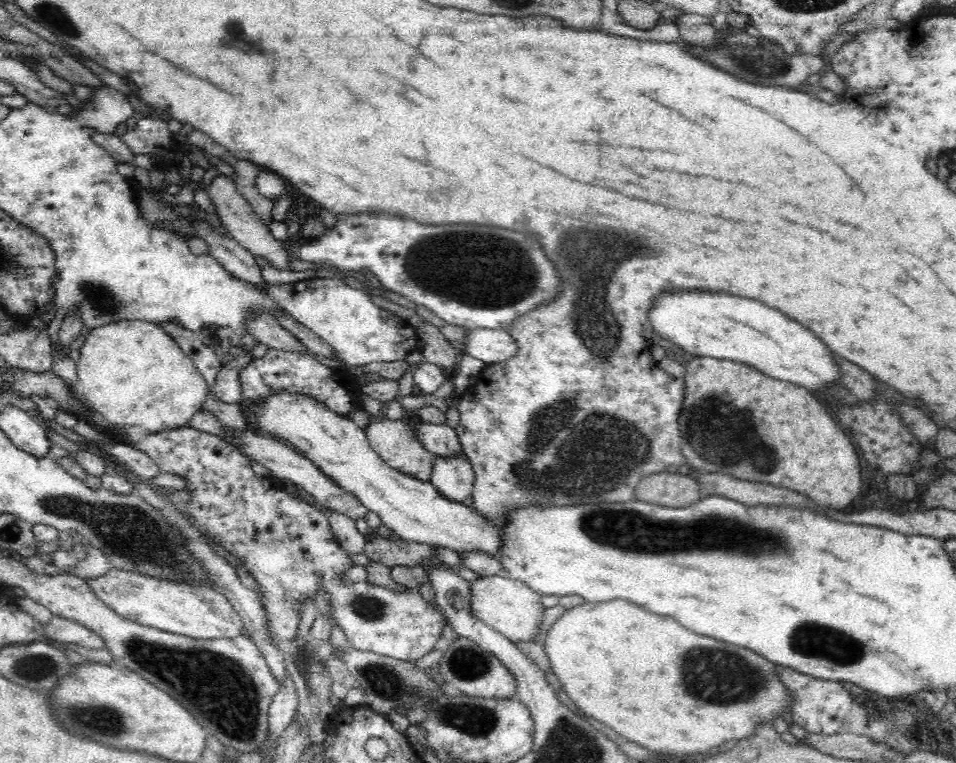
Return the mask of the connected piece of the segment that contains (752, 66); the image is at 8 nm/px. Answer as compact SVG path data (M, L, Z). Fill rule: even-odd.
M730 30L722 33L722 42L718 50L703 50L699 46L692 46L694 54L708 60L710 64L742 79L742 81L762 86L798 86L806 82L812 74L823 72L824 58L813 54L792 54L788 56L781 46L770 42L760 35L757 39L748 35L746 31Z

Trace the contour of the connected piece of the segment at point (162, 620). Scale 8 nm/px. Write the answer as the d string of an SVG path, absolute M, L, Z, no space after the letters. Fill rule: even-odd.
M112 567L106 574L87 579L90 589L107 607L112 608L121 618L164 632L181 634L190 638L238 638L246 636L241 617L233 609L224 593L202 582L198 586L188 582L176 582L158 578L155 583L145 574Z

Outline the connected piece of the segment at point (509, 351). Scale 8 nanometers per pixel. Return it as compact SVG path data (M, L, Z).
M474 328L468 334L466 354L487 365L509 360L519 350L516 340L508 331Z

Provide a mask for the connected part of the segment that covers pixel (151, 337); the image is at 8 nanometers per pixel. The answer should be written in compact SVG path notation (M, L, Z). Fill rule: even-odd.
M144 320L110 322L106 326L92 329L80 352L77 374L86 401L92 405L94 412L112 425L142 426L150 433L176 429L190 422L207 400L209 387L204 376L196 369L192 358L184 354L161 325Z

